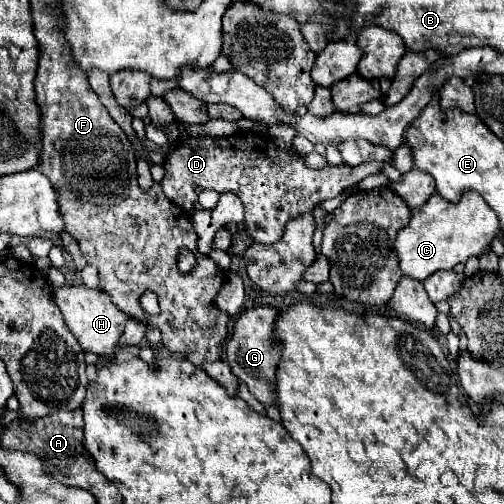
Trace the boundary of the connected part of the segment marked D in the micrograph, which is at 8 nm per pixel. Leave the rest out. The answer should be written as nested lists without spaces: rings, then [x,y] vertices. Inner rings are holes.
[[[238,131],[236,137],[224,139],[184,139],[168,153],[164,163],[166,175],[162,179],[164,195],[176,201],[182,209],[192,209],[198,201],[194,187],[222,191],[234,191],[244,205],[244,223],[252,241],[276,243],[282,237],[286,221],[308,213],[318,201],[332,199],[348,187],[356,187],[370,173],[382,171],[382,161],[368,161],[356,167],[350,165],[326,165],[324,169],[308,169],[296,151],[280,149],[268,135],[254,131]]]

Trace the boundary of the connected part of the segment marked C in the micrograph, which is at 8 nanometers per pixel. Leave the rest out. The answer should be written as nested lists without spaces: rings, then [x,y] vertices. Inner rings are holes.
[[[468,189],[458,203],[450,203],[436,193],[420,209],[412,209],[412,221],[396,237],[396,253],[402,273],[424,281],[434,271],[452,269],[470,257],[482,257],[494,237],[502,237],[500,219],[478,193]]]

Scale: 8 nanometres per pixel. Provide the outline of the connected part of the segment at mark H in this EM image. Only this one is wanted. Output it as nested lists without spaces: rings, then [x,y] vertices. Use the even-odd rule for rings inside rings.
[[[60,287],[54,293],[54,301],[62,311],[62,317],[66,321],[66,325],[70,327],[70,331],[74,333],[74,337],[80,341],[84,351],[92,351],[96,355],[102,357],[110,357],[124,333],[124,325],[128,321],[128,317],[124,313],[120,313],[120,309],[112,303],[112,299],[96,289],[88,289],[88,287]]]

